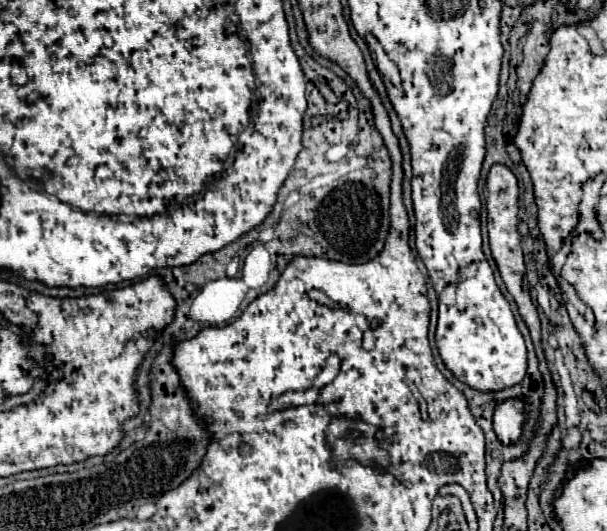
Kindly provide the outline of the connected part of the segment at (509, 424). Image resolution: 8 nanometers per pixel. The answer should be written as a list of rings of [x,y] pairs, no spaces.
[[[514,396],[500,402],[494,410],[494,432],[504,446],[518,444],[522,438],[524,424],[528,422],[528,398]]]

